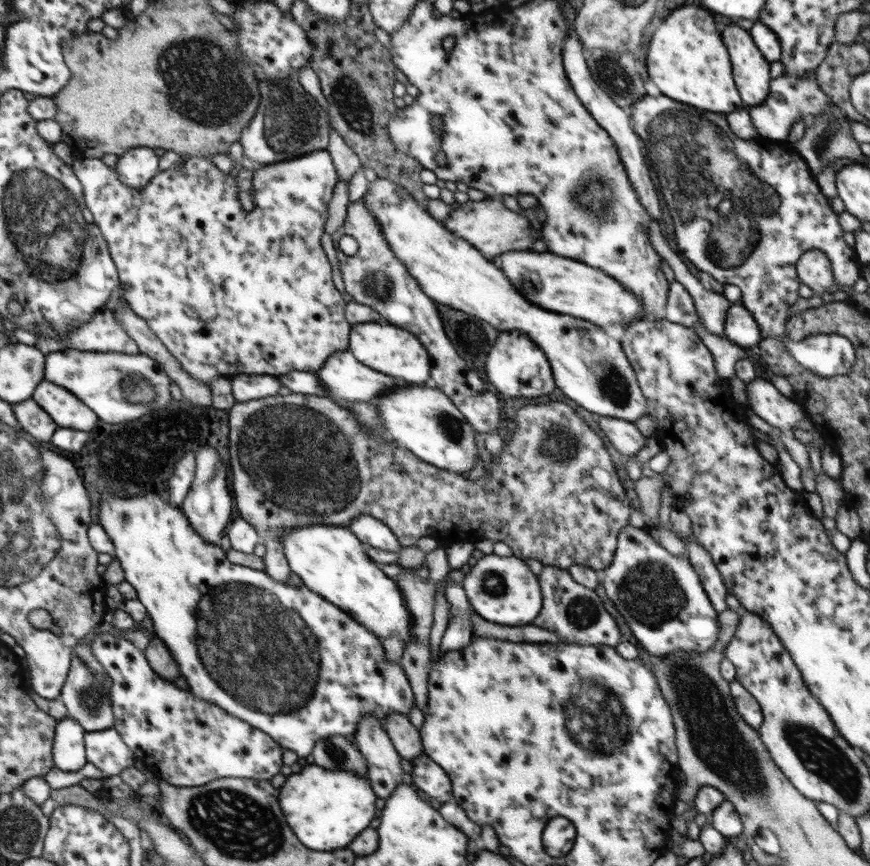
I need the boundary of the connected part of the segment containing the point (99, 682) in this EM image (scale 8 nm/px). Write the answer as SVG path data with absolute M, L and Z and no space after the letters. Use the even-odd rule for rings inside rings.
M82 642L76 643L70 675L60 695L64 706L67 708L67 716L74 719L85 731L96 732L114 727L115 715L114 706L111 704L111 686L112 679L107 675L102 663L99 663L99 660L93 655L91 644L84 644Z

